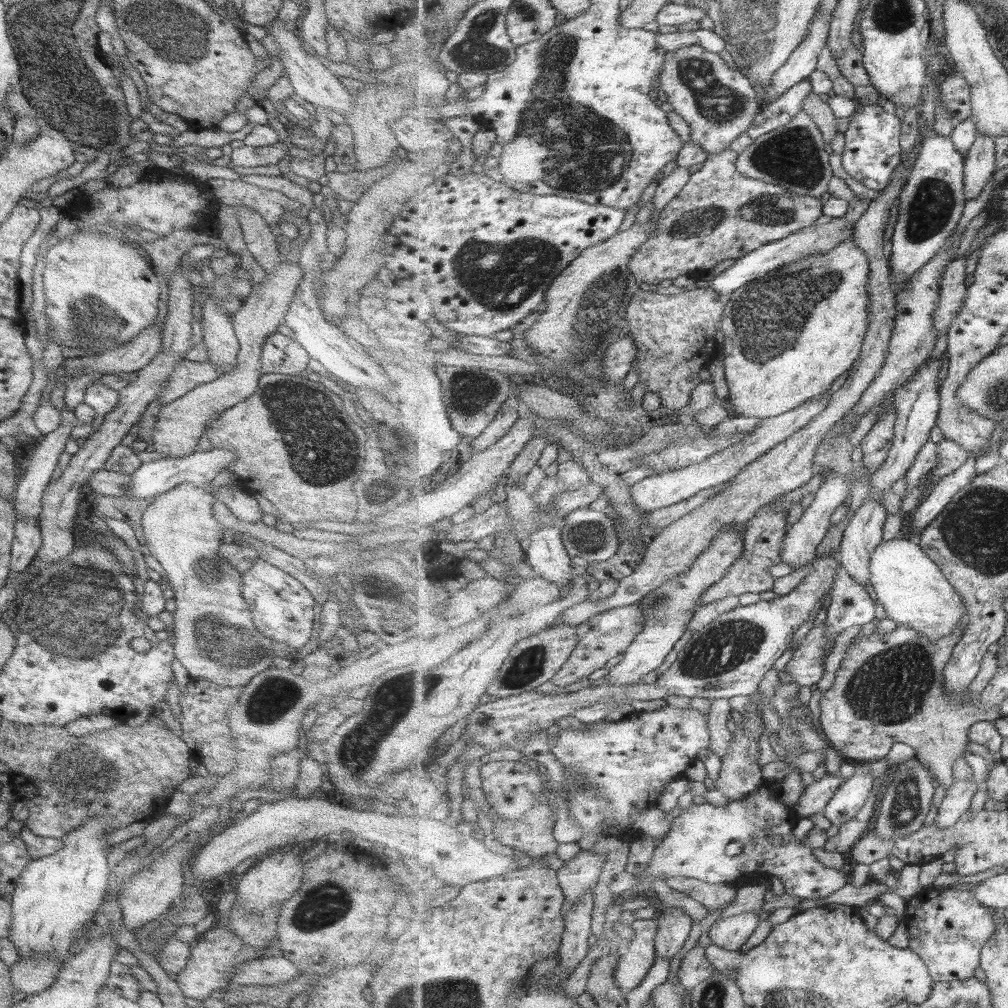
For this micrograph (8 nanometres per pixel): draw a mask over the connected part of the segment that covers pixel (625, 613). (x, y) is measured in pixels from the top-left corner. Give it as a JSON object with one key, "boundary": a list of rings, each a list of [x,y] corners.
{"boundary":[[[639,603],[604,612],[599,610],[593,618],[589,618],[585,624],[577,627],[579,644],[577,644],[577,648],[575,648],[575,652],[568,659],[568,662],[551,681],[559,688],[563,688],[563,686],[569,686],[569,684],[587,679],[587,676],[591,676],[597,670],[604,669],[611,658],[627,652],[629,645],[631,642],[635,642],[641,633],[641,628],[645,625],[647,625],[647,618],[645,618],[645,612],[641,612]]]}

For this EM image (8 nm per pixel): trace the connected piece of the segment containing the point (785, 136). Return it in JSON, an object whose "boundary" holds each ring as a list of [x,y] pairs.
{"boundary":[[[801,110],[787,126],[756,138],[751,146],[738,155],[736,165],[747,178],[775,184],[803,196],[823,196],[829,192],[829,184],[833,179],[830,153],[819,126],[807,112]]]}

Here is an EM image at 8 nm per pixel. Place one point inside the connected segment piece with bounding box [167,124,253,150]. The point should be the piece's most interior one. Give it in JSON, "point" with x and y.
{"point":[206,138]}

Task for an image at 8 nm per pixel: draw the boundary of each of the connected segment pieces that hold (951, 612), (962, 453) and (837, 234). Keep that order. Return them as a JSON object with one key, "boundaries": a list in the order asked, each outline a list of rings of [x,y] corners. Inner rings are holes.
{"boundaries":[[[[894,538],[883,541],[872,554],[871,585],[888,618],[921,633],[921,637],[937,642],[949,637],[963,619],[967,619],[964,597],[957,592],[949,577],[942,571],[916,539]]],[[[945,438],[938,442],[938,463],[926,474],[923,483],[934,487],[942,478],[959,470],[968,460],[970,452],[962,444]]],[[[835,217],[827,223],[823,223],[815,226],[804,228],[798,233],[792,234],[783,240],[773,242],[773,244],[767,244],[758,250],[754,250],[743,259],[735,260],[735,263],[717,275],[711,280],[709,287],[714,291],[717,291],[720,295],[731,295],[732,292],[739,290],[742,286],[763,278],[771,274],[774,270],[782,268],[786,264],[792,262],[804,262],[807,256],[817,257],[819,253],[829,253],[831,249],[835,249],[839,243],[843,243],[845,239],[851,239],[854,237],[854,227],[856,222],[850,225],[849,220],[844,217]]]]}

